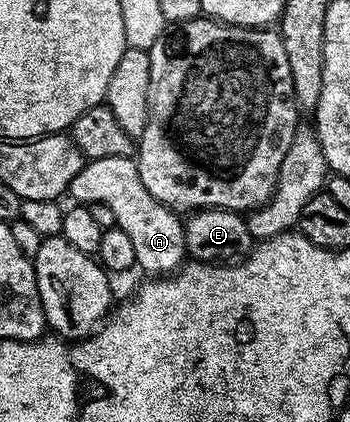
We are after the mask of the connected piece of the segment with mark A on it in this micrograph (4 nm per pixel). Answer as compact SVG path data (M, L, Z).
M106 156L105 158L93 158L85 161L84 167L74 176L74 180L68 186L68 194L71 201L76 204L106 204L106 208L114 211L116 225L122 228L122 232L130 235L134 244L134 256L136 266L144 269L148 276L167 276L180 269L186 258L184 248L184 222L177 211L171 210L166 204L154 200L150 192L146 192L146 184L142 184L142 176L138 172L135 161L131 157Z

